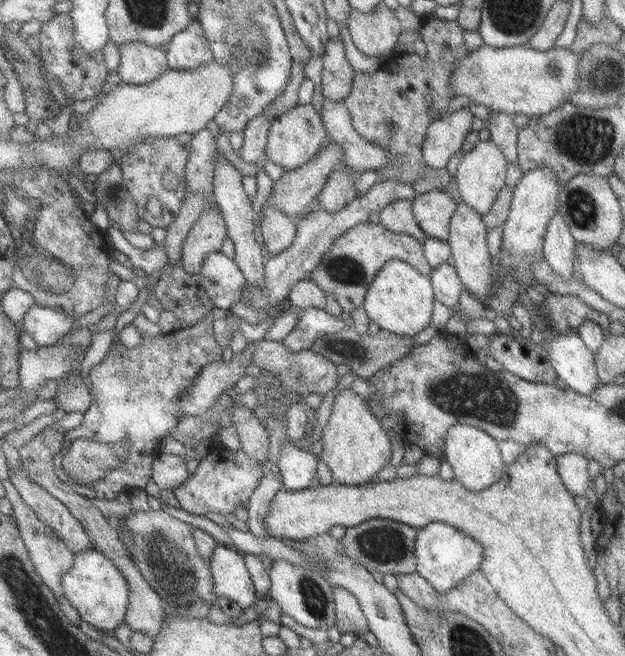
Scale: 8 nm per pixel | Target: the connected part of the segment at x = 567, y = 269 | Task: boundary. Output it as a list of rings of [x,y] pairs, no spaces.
[[[559,212],[551,214],[542,240],[542,259],[547,266],[567,280],[573,272],[573,256],[576,242]]]

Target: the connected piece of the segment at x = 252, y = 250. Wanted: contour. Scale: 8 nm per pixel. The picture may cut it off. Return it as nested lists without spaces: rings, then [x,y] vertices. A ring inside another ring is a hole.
[[[218,151],[217,170],[215,171],[214,194],[218,208],[221,209],[223,218],[226,220],[228,237],[234,243],[235,262],[243,271],[245,278],[253,286],[261,288],[265,284],[263,272],[265,272],[266,257],[263,256],[261,244],[255,240],[255,232],[257,232],[257,220],[255,218],[258,214],[255,212],[245,188],[243,188],[243,174],[220,151]]]

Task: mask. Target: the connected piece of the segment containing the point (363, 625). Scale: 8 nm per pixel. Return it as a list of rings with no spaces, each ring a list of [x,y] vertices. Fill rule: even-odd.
[[[334,587],[334,602],[336,603],[337,627],[343,634],[352,633],[357,636],[367,634],[369,625],[366,614],[358,598],[343,587]]]

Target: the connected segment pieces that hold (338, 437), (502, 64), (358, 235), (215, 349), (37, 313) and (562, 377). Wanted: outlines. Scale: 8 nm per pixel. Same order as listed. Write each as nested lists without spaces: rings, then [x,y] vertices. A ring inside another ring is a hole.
[[[349,389],[336,396],[328,423],[323,427],[321,442],[323,450],[319,456],[329,467],[334,482],[341,484],[364,485],[389,458],[389,440],[381,422],[370,411],[366,400]]]
[[[482,44],[455,61],[455,67],[451,69],[449,88],[451,88],[451,96],[467,96],[474,106],[481,104],[490,111],[526,117],[541,116],[561,106],[561,103],[567,102],[567,93],[577,89],[577,61],[579,61],[578,54],[564,48],[552,47],[537,52],[524,45],[491,48]]]
[[[372,221],[356,224],[345,234],[339,236],[331,250],[321,259],[321,265],[313,271],[312,280],[327,296],[334,296],[345,312],[353,312],[363,307],[367,288],[374,280],[374,276],[390,260],[406,261],[423,276],[431,274],[429,262],[423,253],[423,246],[414,237],[403,233],[394,233],[383,225]]]
[[[213,312],[194,326],[155,337],[141,334],[142,342],[132,349],[123,344],[112,343],[105,358],[88,374],[93,401],[78,427],[67,430],[63,447],[55,456],[54,468],[57,477],[79,494],[101,500],[113,500],[119,492],[129,492],[131,487],[144,489],[152,478],[152,465],[161,454],[164,438],[177,429],[186,418],[182,412],[182,395],[188,392],[202,368],[216,361],[222,361],[223,346],[214,336],[215,318]],[[77,439],[95,440],[101,444],[115,444],[119,447],[118,465],[95,484],[75,484],[62,468],[62,461]]]
[[[37,304],[25,316],[22,329],[41,347],[51,347],[65,338],[73,320],[78,318],[65,315],[61,309],[43,308]]]
[[[576,332],[566,336],[552,335],[547,341],[543,341],[542,346],[548,353],[551,369],[568,390],[580,396],[590,396],[598,388],[600,381],[596,374],[594,354],[585,348]]]

